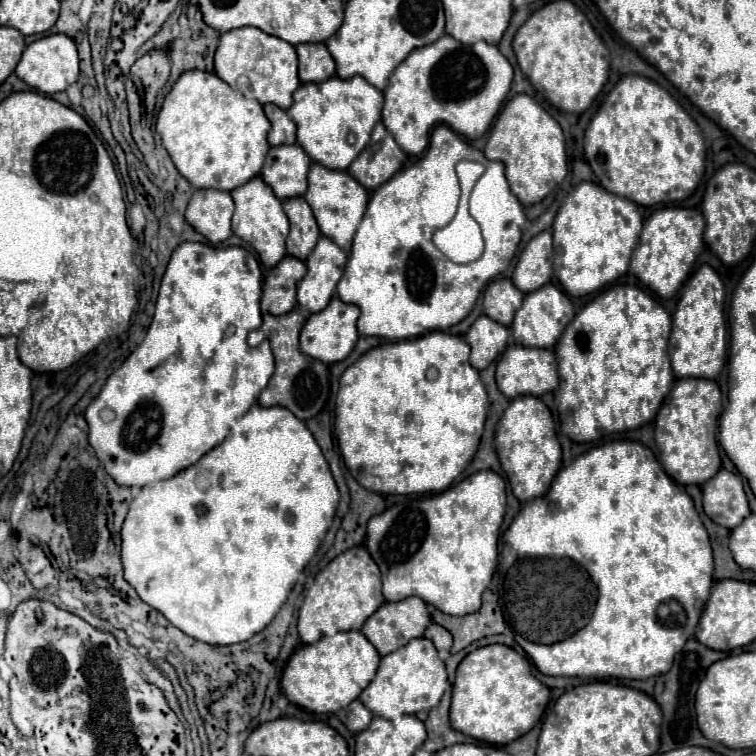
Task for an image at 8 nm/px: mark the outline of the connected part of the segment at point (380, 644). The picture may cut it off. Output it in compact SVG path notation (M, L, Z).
M406 597L402 601L386 601L366 619L362 633L378 649L380 655L388 655L410 639L420 637L430 625L430 613L426 603L418 597Z

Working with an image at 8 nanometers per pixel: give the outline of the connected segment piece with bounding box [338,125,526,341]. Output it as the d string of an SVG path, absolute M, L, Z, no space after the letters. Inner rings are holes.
M440 125L434 129L426 153L414 165L400 169L382 187L372 191L362 223L354 235L354 243L352 243L348 263L344 267L344 275L338 283L338 295L344 303L352 303L360 307L360 317L358 317L360 335L376 335L376 337L398 341L398 339L418 337L426 331L452 327L460 323L472 311L480 291L510 265L522 237L520 229L524 219L526 217L524 217L522 205L508 187L508 181L504 175L504 163L486 159L482 151L466 143L450 127ZM464 159L468 161L478 159L478 163L486 167L486 173L476 183L476 191L472 191L470 195L470 213L476 215L476 221L482 227L486 249L480 259L466 265L458 265L458 263L452 263L446 255L442 255L442 251L432 243L432 235L436 229L446 227L446 223L450 223L450 219L456 213L458 179L456 179L454 167L458 161L464 161Z

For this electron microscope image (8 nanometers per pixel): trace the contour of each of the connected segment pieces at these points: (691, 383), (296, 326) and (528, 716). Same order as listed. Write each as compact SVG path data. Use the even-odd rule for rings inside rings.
M678 379L656 415L656 447L664 471L680 485L702 485L720 469L720 451L716 441L718 419L722 411L720 387L712 379Z
M290 311L280 317L264 313L262 331L264 331L264 335L270 335L272 353L276 359L276 371L274 371L268 387L262 391L262 395L258 399L258 403L264 407L272 407L272 405L286 407L302 421L320 413L320 409L324 407L324 403L328 399L328 367L322 361L300 353L300 349L298 349L298 335L300 335L304 321L306 321L306 317L300 311Z
M494 643L468 653L458 665L452 689L450 723L456 731L478 741L508 745L538 723L548 701L550 689L534 677L528 659L508 645Z

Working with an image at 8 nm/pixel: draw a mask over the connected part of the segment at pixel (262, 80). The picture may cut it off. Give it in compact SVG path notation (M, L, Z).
M238 27L220 35L220 45L214 57L216 75L232 89L240 91L248 99L256 99L262 105L274 103L282 109L292 105L292 95L300 87L298 57L294 45L264 33L258 27Z

